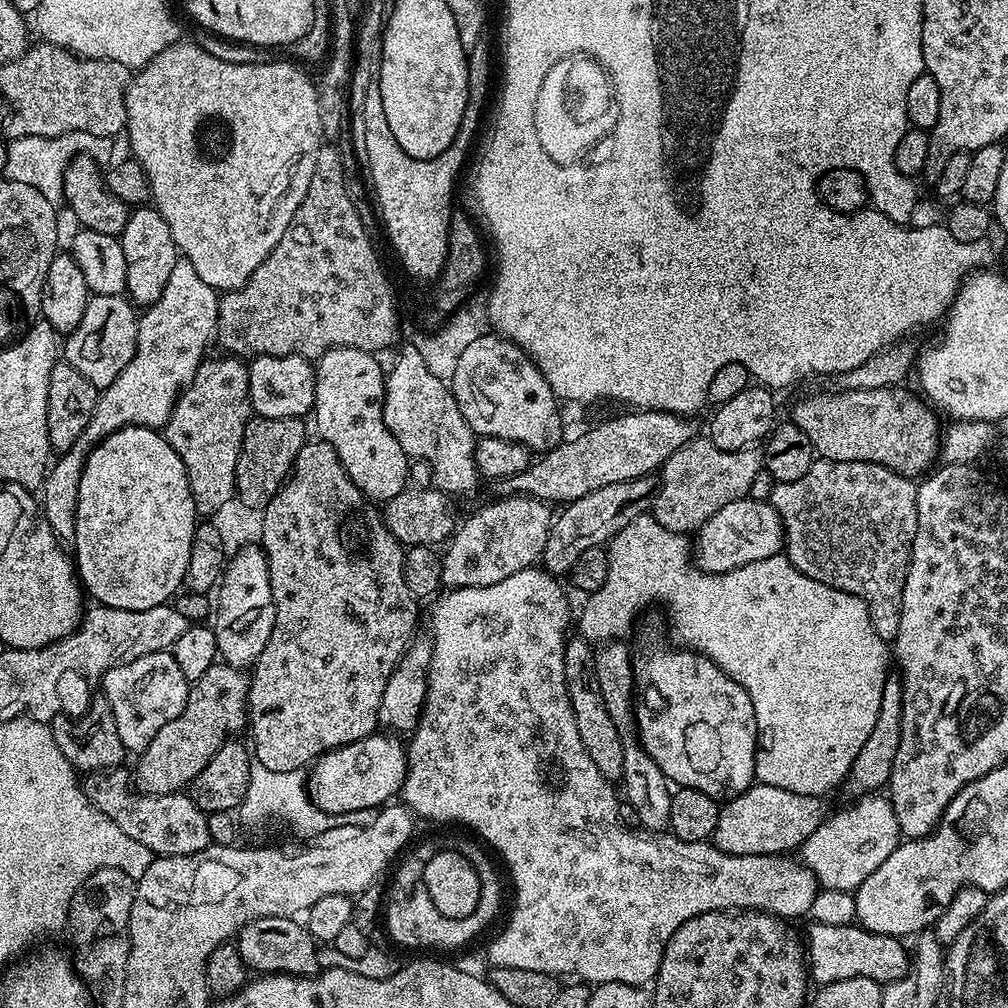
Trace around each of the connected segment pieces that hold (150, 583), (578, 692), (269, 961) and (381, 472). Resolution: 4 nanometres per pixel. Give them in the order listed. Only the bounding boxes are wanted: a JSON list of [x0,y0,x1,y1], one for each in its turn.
[[74,426,198,610],[564,634,623,782],[234,916,319,977],[315,348,410,502]]

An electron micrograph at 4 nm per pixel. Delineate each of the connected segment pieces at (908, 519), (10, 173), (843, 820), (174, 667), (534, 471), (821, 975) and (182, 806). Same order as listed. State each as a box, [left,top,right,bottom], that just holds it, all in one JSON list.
[[770,458,918,642],[2,132,114,206],[798,794,902,894],[102,651,190,754],[506,410,697,502],[806,923,910,986],[82,768,214,857]]

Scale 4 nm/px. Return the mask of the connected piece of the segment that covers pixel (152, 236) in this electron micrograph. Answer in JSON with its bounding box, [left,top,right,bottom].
[118,206,178,306]

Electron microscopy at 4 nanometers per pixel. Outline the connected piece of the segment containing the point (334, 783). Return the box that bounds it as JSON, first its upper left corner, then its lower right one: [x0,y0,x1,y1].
[307,734,408,815]

